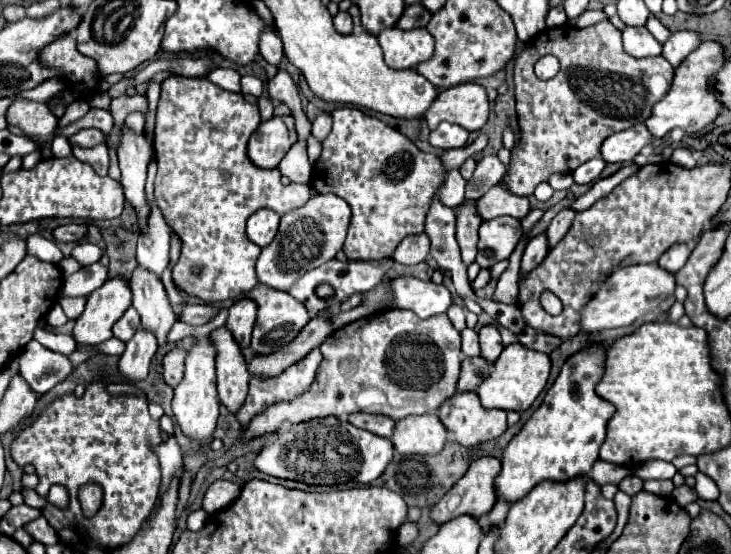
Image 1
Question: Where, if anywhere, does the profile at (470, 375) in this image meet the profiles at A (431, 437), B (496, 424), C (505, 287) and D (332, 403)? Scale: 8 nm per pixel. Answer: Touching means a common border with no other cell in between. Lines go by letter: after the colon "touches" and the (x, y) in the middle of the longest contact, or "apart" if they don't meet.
A: apart
B: touches (466, 391)
C: apart
D: touches (459, 374)

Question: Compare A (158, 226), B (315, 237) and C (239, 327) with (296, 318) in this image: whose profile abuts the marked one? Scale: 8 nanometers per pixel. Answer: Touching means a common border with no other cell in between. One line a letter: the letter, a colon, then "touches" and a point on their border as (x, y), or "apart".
A: apart
B: touches (273, 287)
C: touches (255, 317)

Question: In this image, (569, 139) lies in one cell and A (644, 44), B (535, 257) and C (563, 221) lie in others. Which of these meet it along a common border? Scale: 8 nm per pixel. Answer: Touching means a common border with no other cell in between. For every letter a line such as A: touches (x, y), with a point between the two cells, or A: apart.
A: touches (632, 55)
B: apart
C: apart

